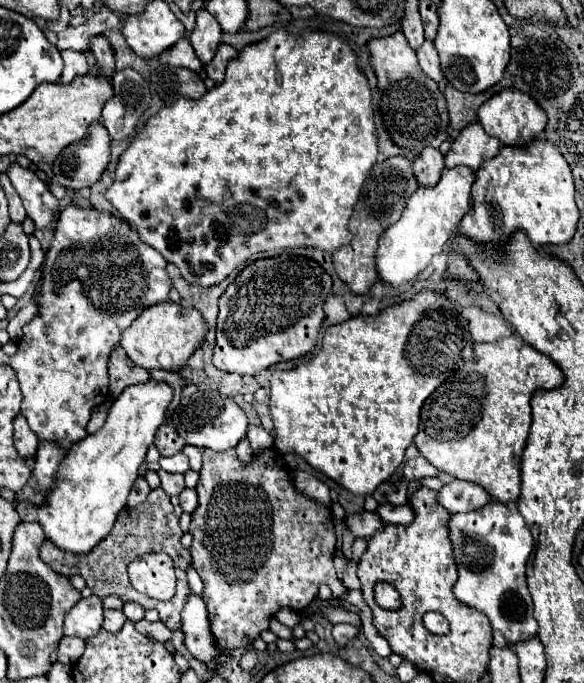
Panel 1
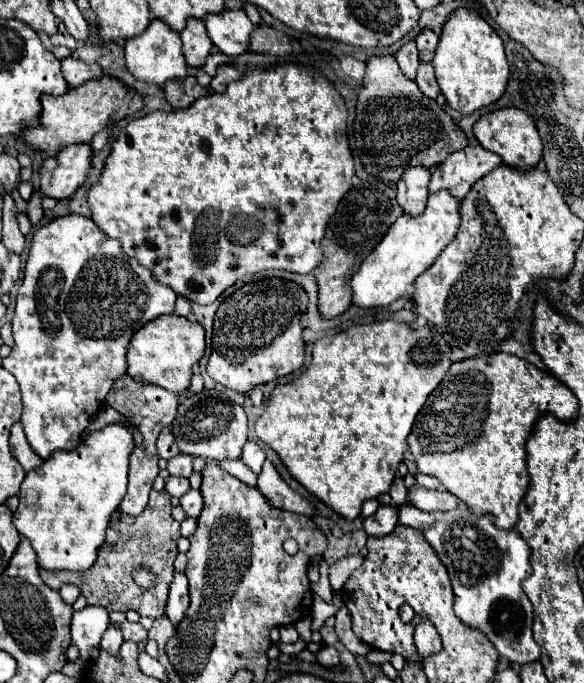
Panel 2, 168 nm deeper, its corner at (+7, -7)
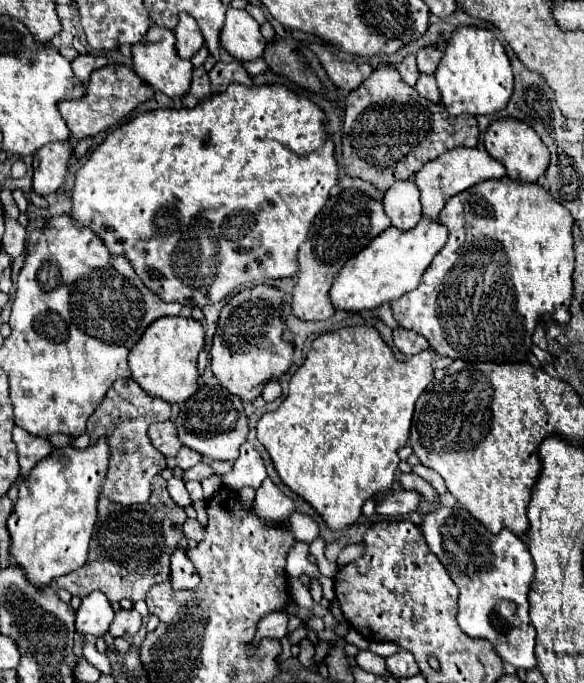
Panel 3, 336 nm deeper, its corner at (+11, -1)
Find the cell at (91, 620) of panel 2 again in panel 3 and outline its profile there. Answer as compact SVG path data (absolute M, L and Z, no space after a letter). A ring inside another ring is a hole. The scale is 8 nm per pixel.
M100 591L90 593L88 597L82 599L80 609L76 611L76 631L80 635L90 633L94 637L102 637L108 631L112 617L114 617L114 611L108 599L104 597L104 593Z

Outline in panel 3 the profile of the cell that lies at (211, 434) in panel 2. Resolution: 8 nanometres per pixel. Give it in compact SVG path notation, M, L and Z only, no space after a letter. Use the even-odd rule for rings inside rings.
M200 387L188 401L180 403L180 413L174 423L182 445L194 449L202 457L230 463L236 461L238 447L246 441L248 435L248 419L242 399L222 387Z

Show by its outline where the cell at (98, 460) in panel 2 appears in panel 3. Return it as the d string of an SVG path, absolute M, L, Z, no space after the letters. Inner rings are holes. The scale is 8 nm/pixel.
M100 437L98 441L94 441L84 449L76 449L76 447L54 449L26 477L18 479L18 501L14 505L12 515L8 517L8 531L12 537L10 555L14 563L24 567L26 577L34 585L38 587L48 585L54 577L72 573L86 563L90 551L90 539L98 519L96 503L100 499L100 491L102 491L102 483L106 481L108 467L110 467L108 439Z

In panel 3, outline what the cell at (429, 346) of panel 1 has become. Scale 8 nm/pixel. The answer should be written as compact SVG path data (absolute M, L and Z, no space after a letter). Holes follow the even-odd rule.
M368 325L324 333L314 339L304 365L290 379L288 395L280 407L258 419L258 441L270 453L280 479L294 493L304 497L324 517L330 529L336 531L354 523L366 499L392 487L400 463L398 449L408 443L414 403L434 377L434 357L436 351L430 347L412 357L396 359L378 329Z

